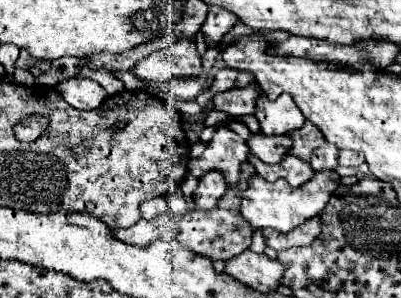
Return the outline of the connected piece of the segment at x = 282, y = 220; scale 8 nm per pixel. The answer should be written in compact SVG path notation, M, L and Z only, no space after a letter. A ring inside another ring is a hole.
M317 170L309 182L305 182L299 188L293 188L287 184L287 180L279 178L277 182L267 182L261 176L255 176L245 192L241 192L241 214L243 218L255 228L275 228L279 232L293 230L295 226L301 226L305 220L317 216L327 206L331 194L339 186L339 176L333 170Z

